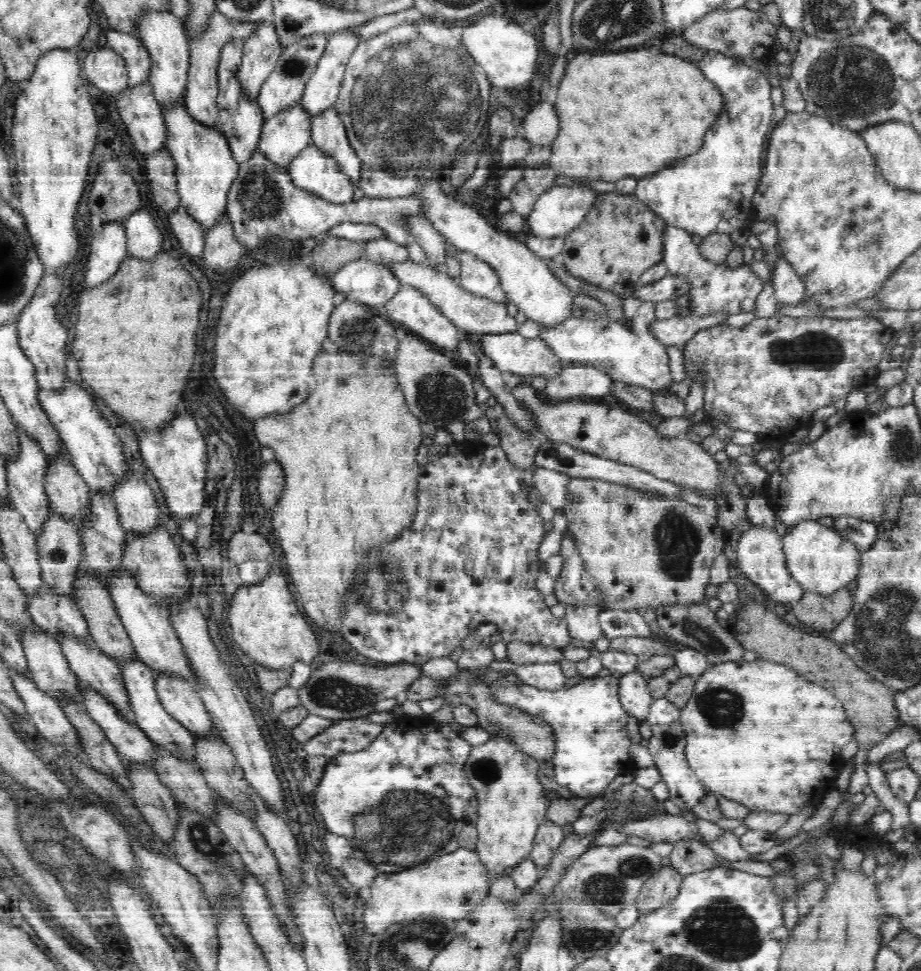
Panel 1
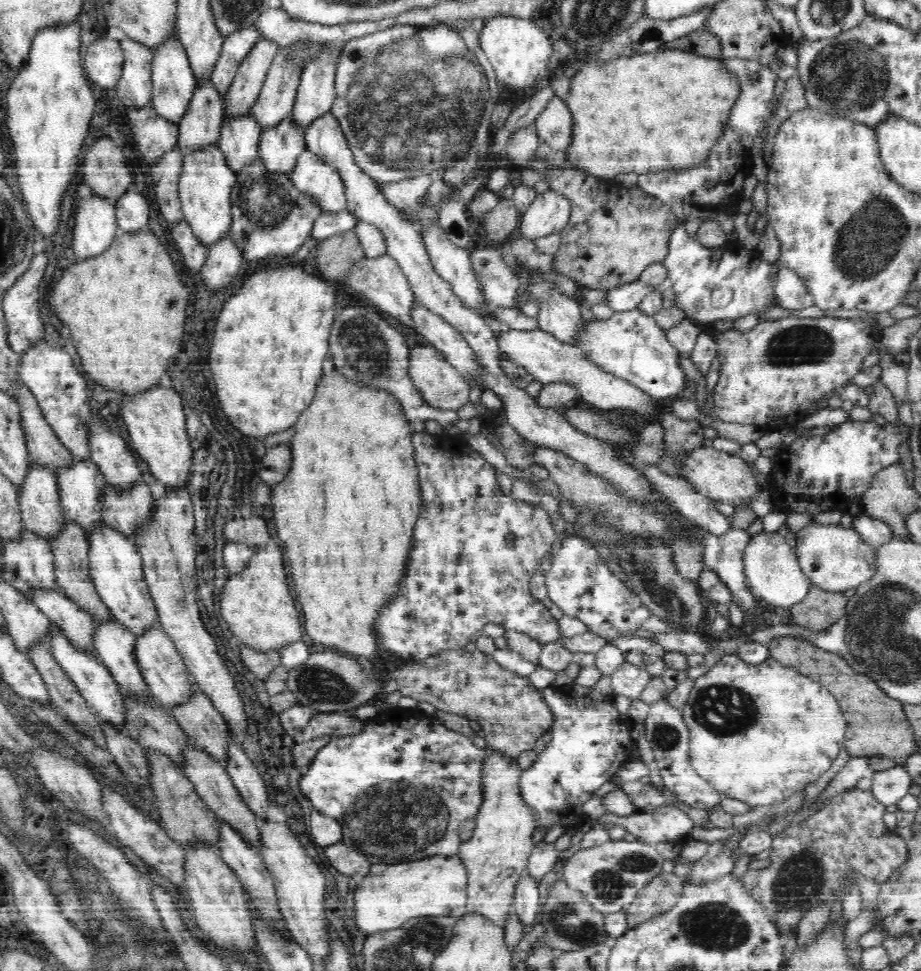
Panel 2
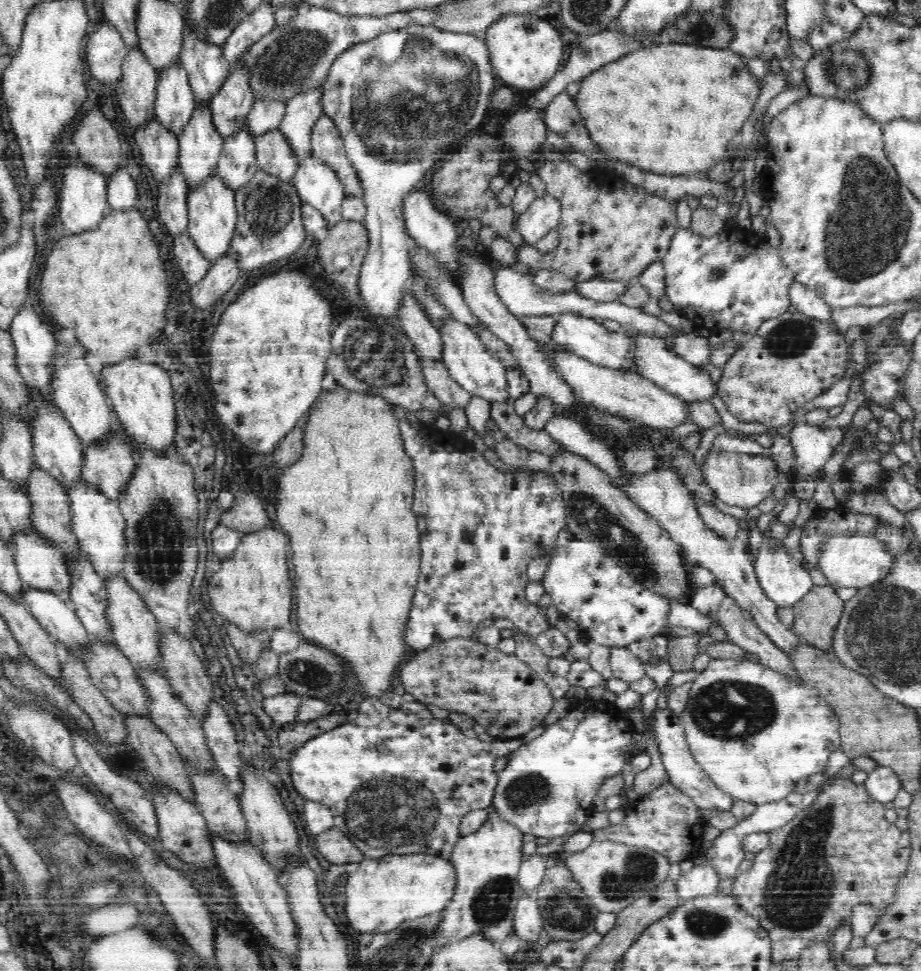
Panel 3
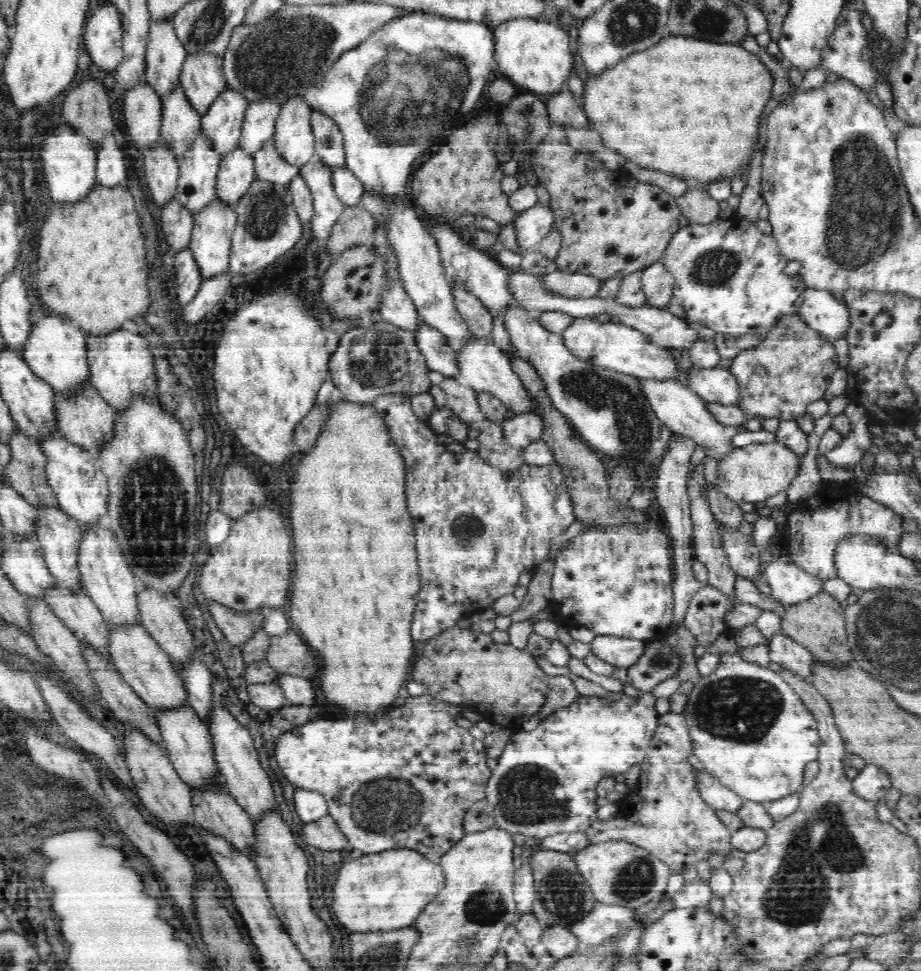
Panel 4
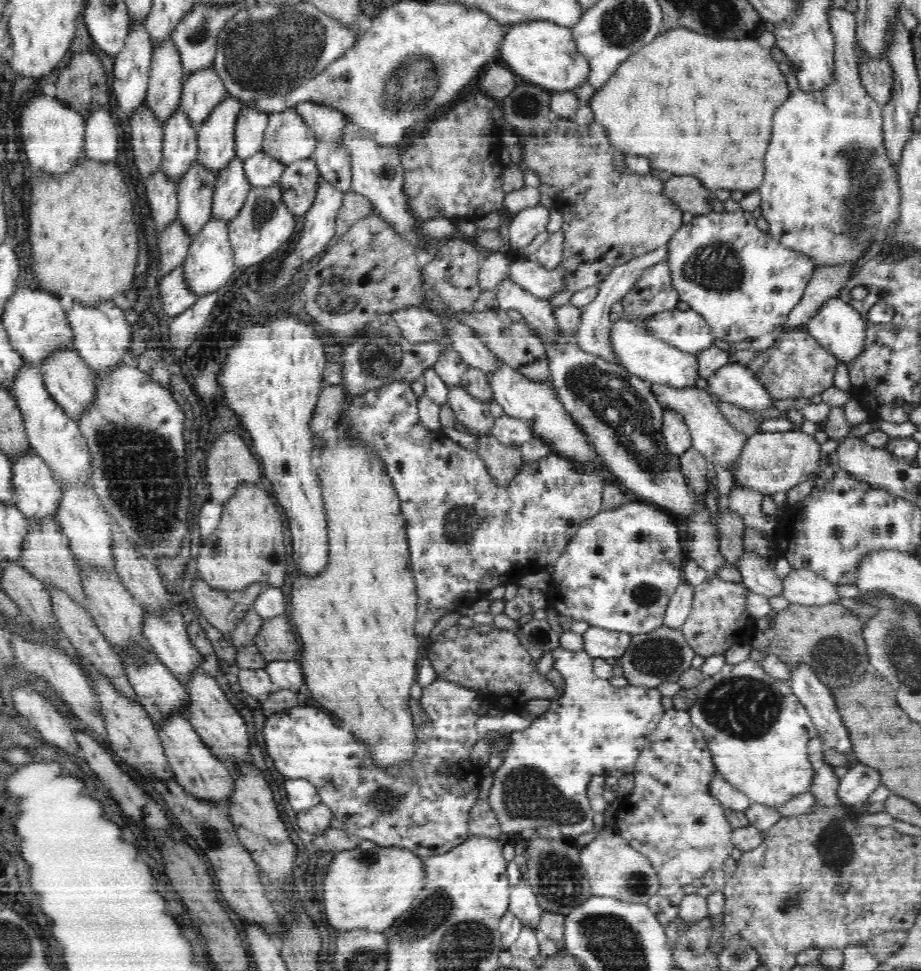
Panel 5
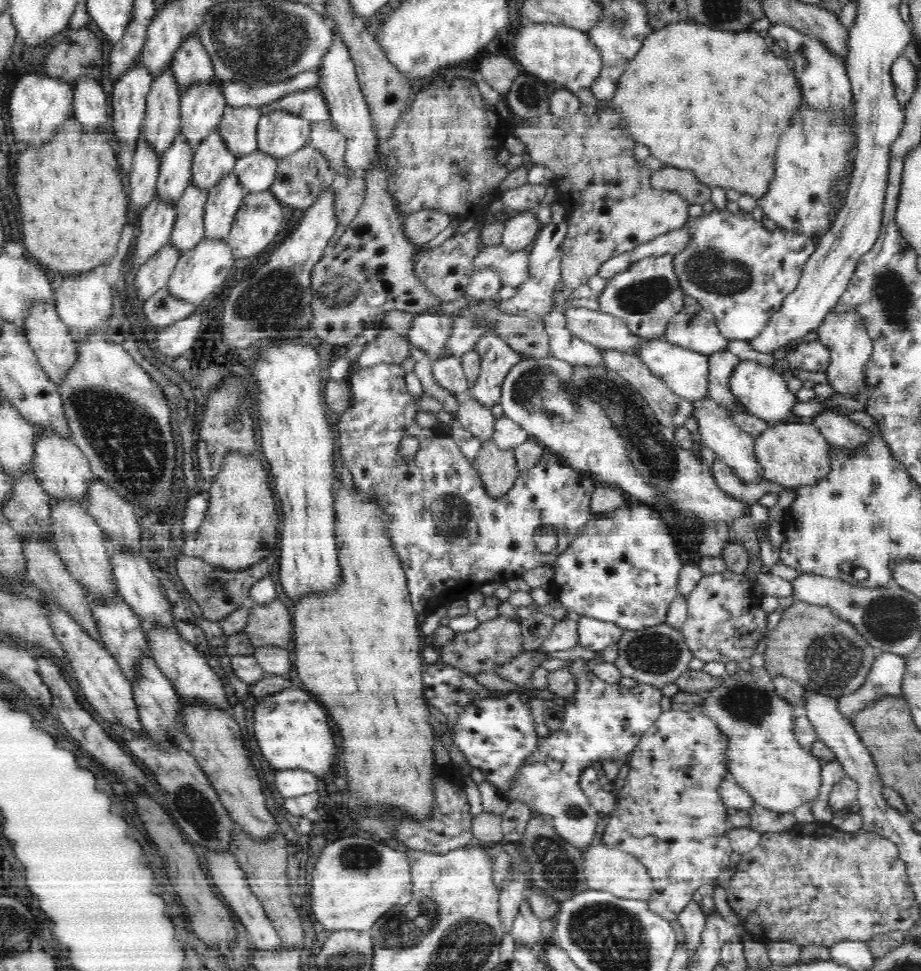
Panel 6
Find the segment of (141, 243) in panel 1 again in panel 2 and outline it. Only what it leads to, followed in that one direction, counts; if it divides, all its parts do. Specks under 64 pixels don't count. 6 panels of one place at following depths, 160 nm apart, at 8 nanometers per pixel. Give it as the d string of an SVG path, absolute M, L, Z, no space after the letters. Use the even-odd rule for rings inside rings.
M136 188L124 192L114 206L116 206L117 226L120 232L148 231L148 202Z

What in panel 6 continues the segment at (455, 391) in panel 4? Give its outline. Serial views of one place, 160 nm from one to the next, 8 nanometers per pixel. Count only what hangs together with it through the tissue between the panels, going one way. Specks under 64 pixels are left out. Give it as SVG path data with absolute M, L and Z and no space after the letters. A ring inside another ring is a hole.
M472 396L466 402L461 403L457 399L456 402L455 418L459 423L482 441L492 439L497 418L492 415L491 408L480 404Z

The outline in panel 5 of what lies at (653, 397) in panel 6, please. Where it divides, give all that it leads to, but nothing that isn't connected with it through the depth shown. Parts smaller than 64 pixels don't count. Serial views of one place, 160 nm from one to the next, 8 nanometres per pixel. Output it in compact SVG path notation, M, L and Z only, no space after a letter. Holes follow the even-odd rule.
M664 246L656 251L652 251L648 255L640 255L638 258L630 259L627 263L619 264L619 266L614 268L607 278L599 284L599 291L594 297L593 302L590 302L590 304L581 310L582 323L580 323L580 328L576 332L578 346L584 350L584 352L595 354L610 364L619 364L615 356L613 356L611 346L609 346L609 330L612 328L613 324L610 322L609 315L611 313L622 315L622 304L620 304L620 302L622 302L621 298L630 290L630 288L632 288L634 281L639 276L642 276L642 273L646 268L666 260L668 252L669 249L667 246ZM664 409L660 418L659 429L663 433L666 441L666 451L674 454L677 458L682 458L682 454L692 448L692 437L688 425L684 422L684 417L680 411Z

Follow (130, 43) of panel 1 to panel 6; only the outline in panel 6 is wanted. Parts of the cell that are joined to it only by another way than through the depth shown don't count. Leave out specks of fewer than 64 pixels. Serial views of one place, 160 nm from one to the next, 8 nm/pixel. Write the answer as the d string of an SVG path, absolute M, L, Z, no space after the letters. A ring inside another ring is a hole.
M141 134L136 142L135 153L131 164L132 170L129 174L129 186L132 189L129 194L129 201L130 206L132 206L132 212L134 212L134 214L138 214L140 210L143 211L144 208L155 198L160 163L160 157L158 157L157 154L153 152L151 146L149 146Z

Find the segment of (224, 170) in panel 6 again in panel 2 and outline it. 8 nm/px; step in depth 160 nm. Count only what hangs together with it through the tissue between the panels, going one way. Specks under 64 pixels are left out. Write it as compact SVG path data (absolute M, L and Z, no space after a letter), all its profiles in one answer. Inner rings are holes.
M262 38L256 42L237 68L230 91L226 94L225 114L240 116L251 112L278 48L272 40Z

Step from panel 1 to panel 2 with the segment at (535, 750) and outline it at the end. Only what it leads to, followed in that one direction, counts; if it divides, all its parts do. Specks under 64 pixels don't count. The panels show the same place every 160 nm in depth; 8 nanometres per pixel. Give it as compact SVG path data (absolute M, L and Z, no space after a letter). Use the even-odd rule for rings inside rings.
M475 647L443 652L420 662L406 662L403 668L395 671L395 680L398 683L397 690L404 697L410 697L417 702L430 702L437 712L456 714L466 717L468 721L476 721L482 727L487 747L499 749L504 756L511 758L517 757L524 750L532 749L538 738L552 730L555 722L553 713L545 706L540 691L531 686L529 678L503 668L493 660L491 654L480 652Z

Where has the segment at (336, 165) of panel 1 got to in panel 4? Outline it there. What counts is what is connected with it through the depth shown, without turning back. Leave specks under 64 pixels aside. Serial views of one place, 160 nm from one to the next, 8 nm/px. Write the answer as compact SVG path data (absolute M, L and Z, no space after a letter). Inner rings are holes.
M316 154L304 164L299 174L313 197L314 216L309 220L313 240L327 240L345 208L335 193L335 176Z

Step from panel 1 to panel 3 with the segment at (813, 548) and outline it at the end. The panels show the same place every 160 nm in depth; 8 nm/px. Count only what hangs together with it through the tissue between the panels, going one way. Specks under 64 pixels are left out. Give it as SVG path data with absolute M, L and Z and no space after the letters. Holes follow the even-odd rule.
M862 533L834 534L826 537L819 545L816 566L828 580L830 587L854 587L860 589L876 584L892 569L893 554L874 535Z

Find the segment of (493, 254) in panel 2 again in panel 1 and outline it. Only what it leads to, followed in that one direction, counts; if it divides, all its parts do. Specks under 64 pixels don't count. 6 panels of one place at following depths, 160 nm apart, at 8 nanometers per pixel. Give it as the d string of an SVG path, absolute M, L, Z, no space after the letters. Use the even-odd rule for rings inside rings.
M450 244L445 246L445 255L447 259L458 261L460 265L458 281L464 291L497 303L505 303L508 300L496 273L476 260L474 255L454 249Z

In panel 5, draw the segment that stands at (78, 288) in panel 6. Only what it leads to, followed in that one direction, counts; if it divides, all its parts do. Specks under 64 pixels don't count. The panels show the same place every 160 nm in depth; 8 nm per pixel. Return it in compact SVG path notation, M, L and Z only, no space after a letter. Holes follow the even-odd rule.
M112 302L100 304L100 308L88 308L79 304L70 304L66 308L67 320L72 332L75 333L74 350L78 351L80 358L88 363L95 373L107 373L118 363L122 362L122 354L130 348L130 324L124 320L124 312Z

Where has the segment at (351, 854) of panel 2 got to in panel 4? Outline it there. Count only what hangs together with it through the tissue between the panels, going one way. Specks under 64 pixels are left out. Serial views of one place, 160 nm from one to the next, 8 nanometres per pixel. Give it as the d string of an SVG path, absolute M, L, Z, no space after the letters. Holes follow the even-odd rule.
M328 814L303 826L304 840L312 846L324 851L349 850L347 836L339 829L335 820Z

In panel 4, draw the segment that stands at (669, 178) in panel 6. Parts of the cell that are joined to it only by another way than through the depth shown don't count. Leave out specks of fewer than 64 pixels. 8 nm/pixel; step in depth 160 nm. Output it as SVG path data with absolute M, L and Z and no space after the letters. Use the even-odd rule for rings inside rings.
M704 187L699 190L689 188L680 198L675 200L681 215L690 224L710 225L722 217L719 203L710 194L707 194Z

